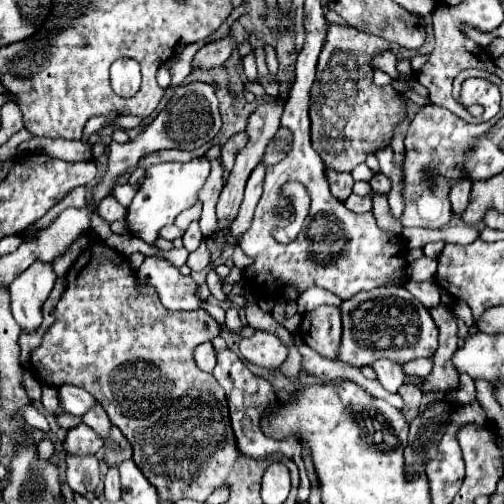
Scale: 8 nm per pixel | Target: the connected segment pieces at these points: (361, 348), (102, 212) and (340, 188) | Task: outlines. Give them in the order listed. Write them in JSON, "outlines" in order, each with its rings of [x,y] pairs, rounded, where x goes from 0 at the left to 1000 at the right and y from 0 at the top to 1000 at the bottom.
{"outlines":[[[[752,567],[732,579],[704,583],[677,599],[681,667],[669,710],[704,730],[736,726],[748,710],[764,710],[808,722],[827,710],[855,710],[867,694],[867,647],[847,623],[847,611],[827,599],[800,567]]],[[[212,389],[200,405],[196,405],[196,417],[192,425],[212,440],[228,440],[228,437],[248,437],[248,413],[224,393],[224,389]]],[[[645,333],[645,349],[653,357],[657,385],[669,397],[685,401],[696,389],[696,381],[700,381],[700,353],[696,353],[696,345],[677,345],[677,341],[665,341],[665,337]]]]}

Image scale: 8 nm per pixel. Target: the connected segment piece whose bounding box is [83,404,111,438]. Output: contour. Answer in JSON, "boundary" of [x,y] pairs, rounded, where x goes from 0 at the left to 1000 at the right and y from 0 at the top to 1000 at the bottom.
{"boundary":[[[192,802],[192,806],[185,806],[185,813],[177,813],[177,821],[169,821],[169,825],[165,825],[165,837],[169,837],[173,845],[181,845],[192,861],[200,861],[200,865],[208,865],[208,869],[212,869],[216,849],[220,849],[220,837],[216,837],[212,817],[208,817],[196,802]]]}

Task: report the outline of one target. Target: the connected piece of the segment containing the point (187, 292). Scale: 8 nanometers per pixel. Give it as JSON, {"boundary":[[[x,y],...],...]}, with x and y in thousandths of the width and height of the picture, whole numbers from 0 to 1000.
{"boundary":[[[319,504],[288,508],[272,536],[280,563],[308,571],[315,595],[335,615],[391,615],[399,595],[387,587],[387,560],[379,548],[363,548],[331,512]]]}

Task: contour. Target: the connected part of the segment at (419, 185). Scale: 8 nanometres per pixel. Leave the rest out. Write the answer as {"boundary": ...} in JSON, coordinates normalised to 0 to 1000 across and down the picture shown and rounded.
{"boundary":[[[839,210],[812,246],[804,270],[804,325],[800,325],[800,401],[804,417],[796,425],[800,448],[831,448],[831,452],[879,452],[895,437],[895,401],[891,401],[891,369],[911,353],[923,353],[915,321],[923,302],[935,294],[946,270],[954,270],[974,242],[962,246],[931,246],[903,230],[895,218],[879,218],[871,210]]]}

